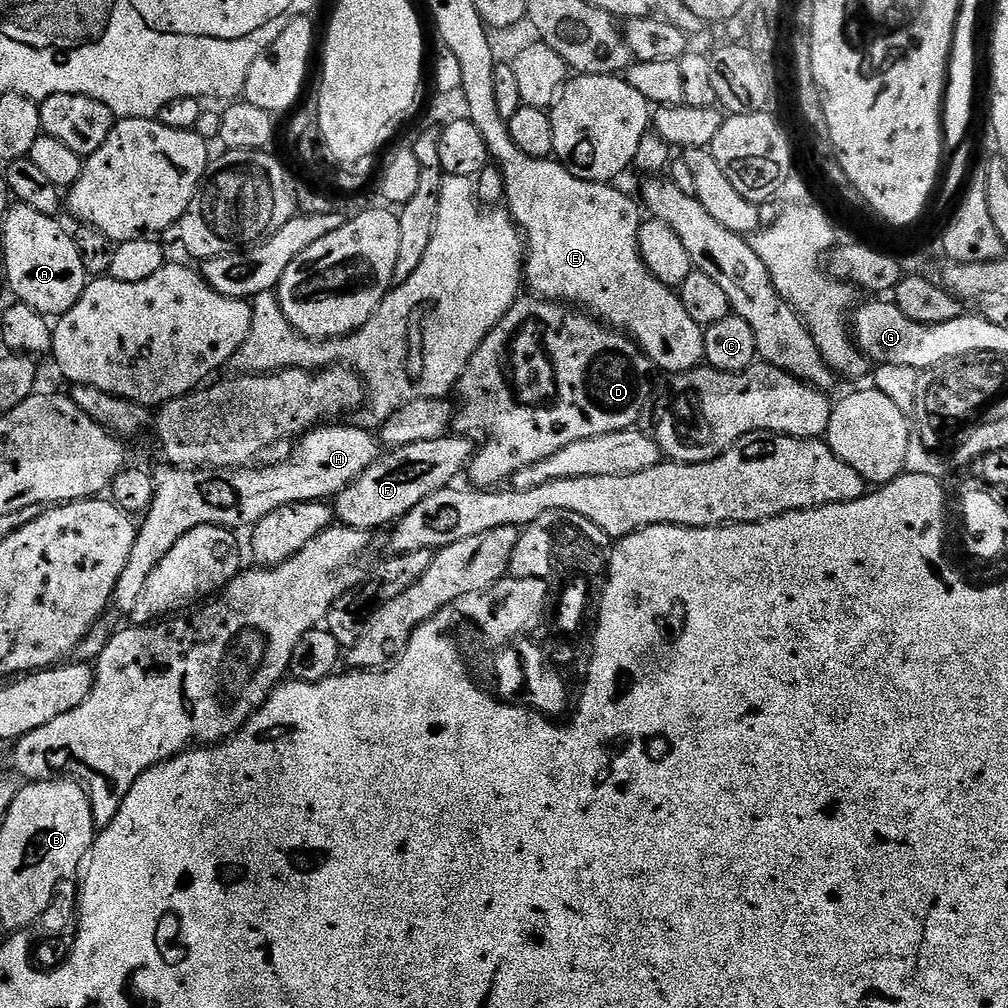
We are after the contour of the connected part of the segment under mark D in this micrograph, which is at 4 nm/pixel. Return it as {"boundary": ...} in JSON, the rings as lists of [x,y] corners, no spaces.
{"boundary":[[[543,298],[524,299],[517,299],[516,305],[505,314],[502,322],[498,322],[498,326],[494,326],[494,330],[490,330],[490,334],[486,334],[482,346],[468,360],[466,370],[460,376],[460,382],[454,389],[455,395],[460,395],[460,404],[458,402],[458,411],[455,413],[454,419],[455,431],[460,434],[484,432],[485,438],[488,439],[484,445],[481,443],[477,447],[470,465],[473,480],[471,483],[477,489],[499,489],[505,482],[511,481],[512,476],[518,474],[518,470],[526,470],[526,466],[534,466],[534,462],[542,462],[544,458],[558,454],[572,442],[582,442],[582,438],[598,438],[598,434],[614,434],[618,430],[637,427],[641,423],[640,415],[643,412],[645,415],[654,395],[654,383],[652,384],[654,365],[631,336],[619,330],[613,330],[601,321],[563,302],[553,302]]]}

